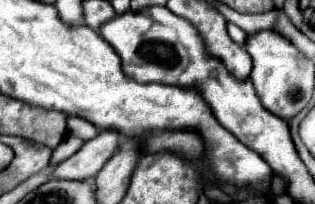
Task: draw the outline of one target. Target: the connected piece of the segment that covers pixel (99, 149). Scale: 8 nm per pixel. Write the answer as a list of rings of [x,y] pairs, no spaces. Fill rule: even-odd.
[[[100,131],[94,139],[86,141],[78,153],[62,161],[52,171],[52,179],[66,181],[88,181],[92,179],[104,163],[114,155],[120,145],[120,135],[116,131]]]

